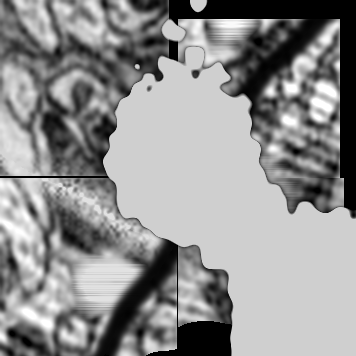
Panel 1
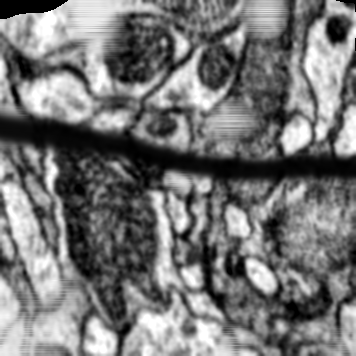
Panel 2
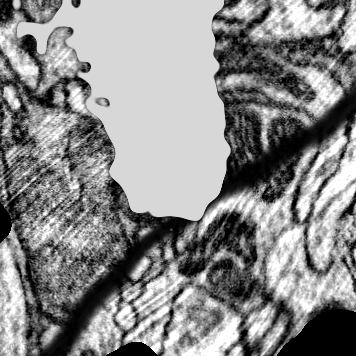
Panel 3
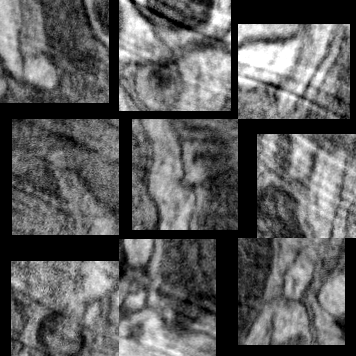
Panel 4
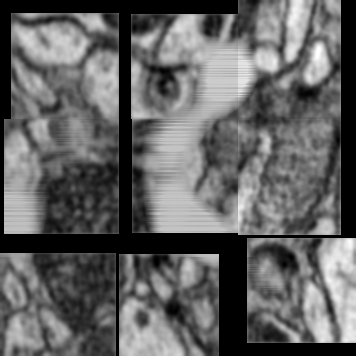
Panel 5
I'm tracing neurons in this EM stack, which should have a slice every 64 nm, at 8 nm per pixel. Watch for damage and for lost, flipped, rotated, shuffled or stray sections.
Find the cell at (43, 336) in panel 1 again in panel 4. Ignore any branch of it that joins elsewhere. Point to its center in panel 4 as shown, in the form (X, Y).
(290, 329)

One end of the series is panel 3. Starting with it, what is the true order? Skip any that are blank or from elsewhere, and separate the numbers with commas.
3, 1, 2, 4, 5

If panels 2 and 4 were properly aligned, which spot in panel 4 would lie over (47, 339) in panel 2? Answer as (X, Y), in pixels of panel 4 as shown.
(296, 330)

